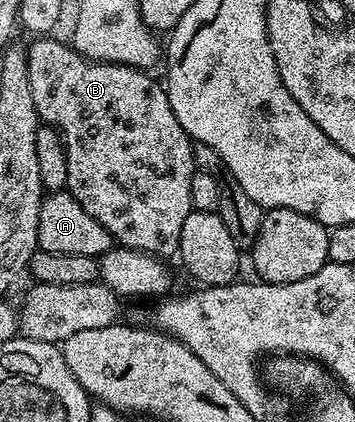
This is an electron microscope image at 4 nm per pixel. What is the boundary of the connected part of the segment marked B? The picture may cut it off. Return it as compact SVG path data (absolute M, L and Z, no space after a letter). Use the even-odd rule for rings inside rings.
M40 37L27 44L28 72L30 73L30 94L34 96L34 109L38 113L41 124L53 127L64 139L66 149L66 173L68 174L68 194L75 197L78 205L102 225L102 229L110 232L113 240L121 247L129 247L135 251L144 251L148 255L159 255L161 257L175 256L180 250L180 234L182 224L186 217L194 210L190 201L190 181L192 174L197 171L196 158L192 155L193 140L178 125L178 117L174 117L174 109L170 109L168 92L163 86L160 87L151 79L147 70L139 67L127 67L121 63L99 63L93 59L87 59L85 55L79 55L76 48L67 42L59 43L56 37Z

